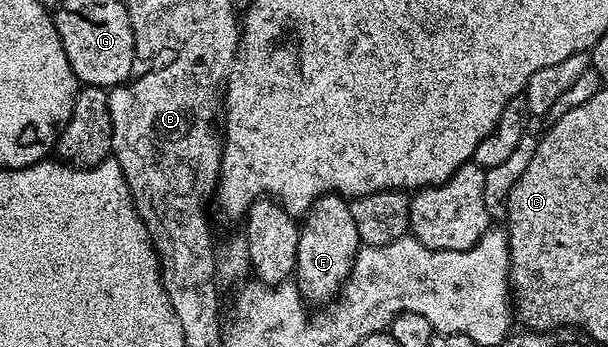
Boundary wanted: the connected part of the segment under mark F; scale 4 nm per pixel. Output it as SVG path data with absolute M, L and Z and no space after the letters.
M322 194L302 215L297 240L294 281L308 304L326 304L339 292L359 255L357 224L353 224L351 203L341 194Z

